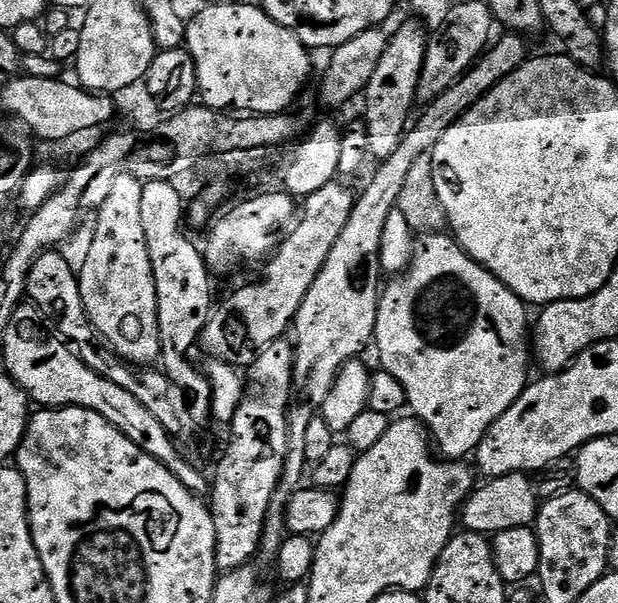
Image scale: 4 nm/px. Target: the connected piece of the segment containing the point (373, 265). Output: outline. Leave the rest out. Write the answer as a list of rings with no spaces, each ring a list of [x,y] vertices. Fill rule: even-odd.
[[[503,34],[488,47],[487,51],[471,65],[469,71],[445,94],[422,109],[423,113],[414,117],[413,123],[403,134],[403,141],[393,150],[389,158],[383,160],[379,169],[371,176],[371,181],[355,198],[355,205],[349,214],[349,222],[345,222],[345,230],[341,230],[341,238],[329,250],[329,258],[325,258],[325,266],[317,274],[309,294],[305,294],[305,302],[301,302],[301,310],[297,310],[293,325],[293,347],[295,349],[295,383],[293,385],[293,403],[287,413],[289,426],[289,450],[285,458],[283,480],[273,494],[273,502],[267,511],[263,537],[259,543],[262,559],[268,562],[278,557],[287,532],[287,501],[292,492],[300,487],[299,479],[303,476],[303,468],[308,467],[305,458],[305,430],[315,416],[320,415],[329,390],[333,390],[333,382],[337,382],[337,374],[345,362],[360,359],[366,348],[372,347],[375,339],[375,323],[381,295],[381,269],[379,251],[381,250],[381,233],[385,230],[385,218],[399,206],[401,186],[405,186],[405,177],[417,158],[430,154],[441,142],[441,137],[449,126],[453,126],[471,109],[474,104],[493,86],[497,86],[513,70],[517,70],[529,59],[527,44],[522,35]]]

